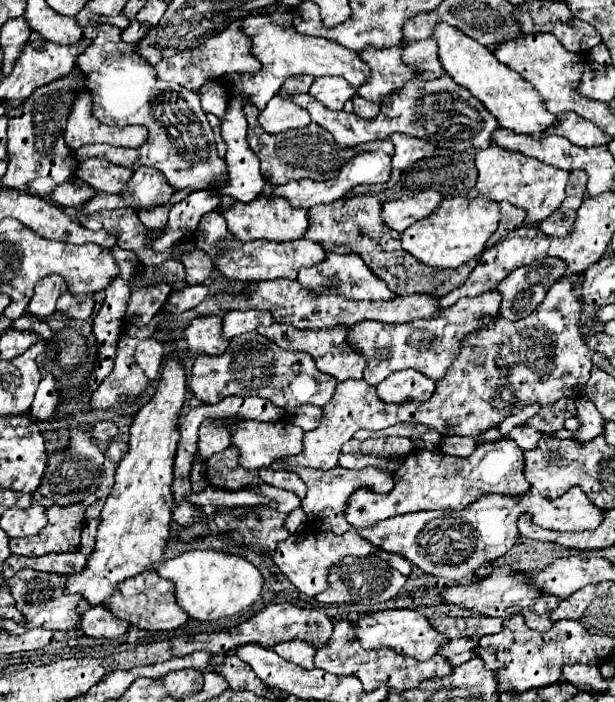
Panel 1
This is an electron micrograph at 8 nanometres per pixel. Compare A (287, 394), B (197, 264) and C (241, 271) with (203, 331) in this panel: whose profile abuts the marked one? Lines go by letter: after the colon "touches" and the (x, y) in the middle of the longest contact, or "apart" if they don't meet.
A: touches (214, 355)
B: apart
C: apart

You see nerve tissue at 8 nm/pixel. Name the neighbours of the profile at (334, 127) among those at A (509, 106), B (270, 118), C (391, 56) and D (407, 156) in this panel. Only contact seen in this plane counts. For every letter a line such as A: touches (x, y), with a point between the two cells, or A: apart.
A: touches (474, 97)
B: touches (302, 107)
C: touches (399, 89)
D: touches (415, 136)

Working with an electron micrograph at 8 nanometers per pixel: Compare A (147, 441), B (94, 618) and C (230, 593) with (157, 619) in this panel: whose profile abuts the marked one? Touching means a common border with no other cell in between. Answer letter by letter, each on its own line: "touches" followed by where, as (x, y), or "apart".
A: touches (124, 580)
B: touches (115, 615)
C: touches (172, 592)

